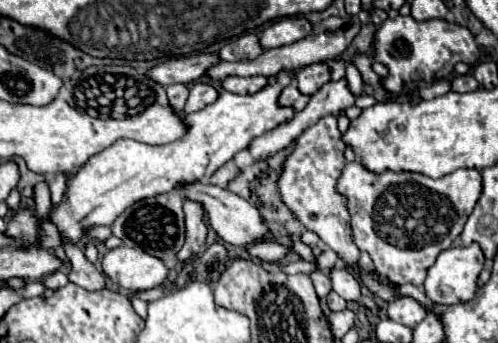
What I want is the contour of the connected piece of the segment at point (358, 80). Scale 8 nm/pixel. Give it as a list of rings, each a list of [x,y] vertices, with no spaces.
[[[351,62],[346,63],[346,79],[348,81],[348,87],[355,96],[362,94],[363,80],[358,69],[351,65]]]

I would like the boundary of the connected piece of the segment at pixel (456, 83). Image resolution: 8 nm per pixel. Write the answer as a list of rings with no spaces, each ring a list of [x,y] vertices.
[[[465,74],[465,76],[457,76],[453,80],[453,90],[455,92],[473,92],[477,90],[479,84],[475,84],[475,78],[471,74]]]

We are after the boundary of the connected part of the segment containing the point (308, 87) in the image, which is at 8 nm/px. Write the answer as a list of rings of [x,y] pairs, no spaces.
[[[311,64],[311,68],[301,68],[299,72],[295,72],[295,80],[297,80],[297,88],[301,94],[305,96],[313,96],[321,84],[327,80],[329,68],[325,64]]]

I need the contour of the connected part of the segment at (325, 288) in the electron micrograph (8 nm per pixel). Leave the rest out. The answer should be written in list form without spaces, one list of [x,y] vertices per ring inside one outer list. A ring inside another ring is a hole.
[[[315,271],[311,274],[313,278],[313,284],[315,284],[315,290],[317,290],[317,296],[319,298],[325,298],[329,292],[331,292],[331,278],[327,271]]]

